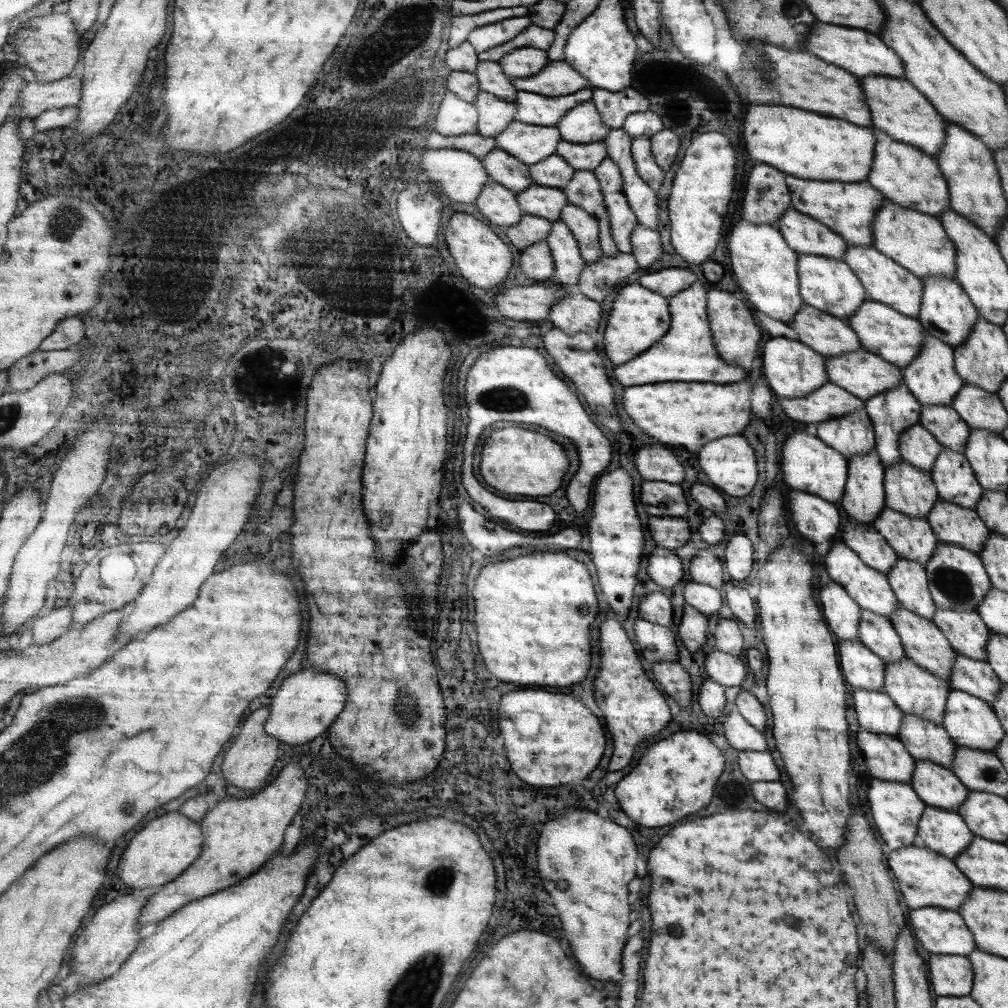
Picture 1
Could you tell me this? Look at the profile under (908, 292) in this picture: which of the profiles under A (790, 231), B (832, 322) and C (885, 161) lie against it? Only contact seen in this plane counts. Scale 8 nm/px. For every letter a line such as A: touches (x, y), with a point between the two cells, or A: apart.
A: touches (844, 252)
B: apart
C: apart

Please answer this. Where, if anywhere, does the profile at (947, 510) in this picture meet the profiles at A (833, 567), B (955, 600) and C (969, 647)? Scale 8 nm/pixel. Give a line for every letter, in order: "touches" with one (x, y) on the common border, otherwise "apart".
A: apart
B: touches (960, 547)
C: apart

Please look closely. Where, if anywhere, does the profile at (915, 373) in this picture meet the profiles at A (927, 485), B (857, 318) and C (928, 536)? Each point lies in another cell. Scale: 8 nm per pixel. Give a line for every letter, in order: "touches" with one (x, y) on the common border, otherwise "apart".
A: apart
B: touches (920, 350)
C: apart

